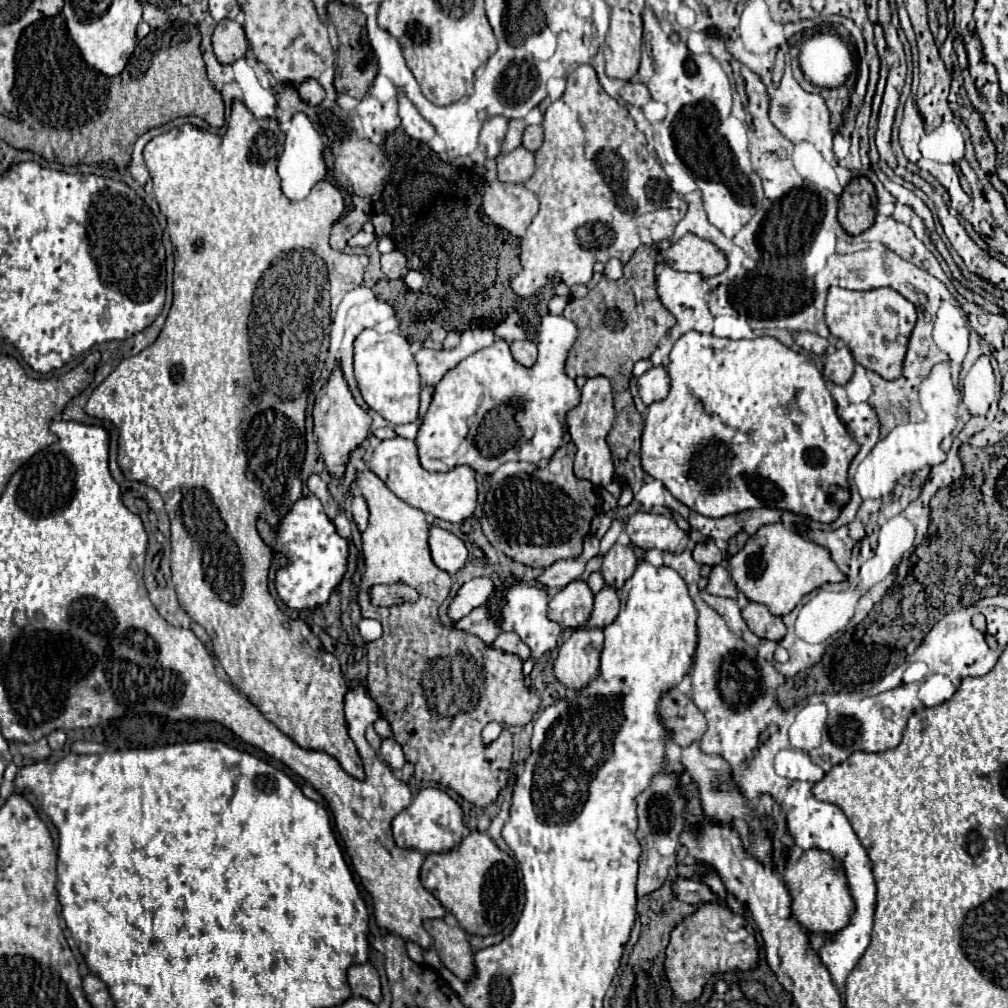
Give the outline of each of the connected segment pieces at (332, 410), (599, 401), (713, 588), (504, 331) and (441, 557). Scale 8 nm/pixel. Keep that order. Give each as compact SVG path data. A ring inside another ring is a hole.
M336 367L330 373L326 385L318 391L316 403L314 403L314 433L318 435L318 447L320 447L320 453L326 461L330 475L340 477L344 473L344 461L348 453L354 451L368 437L370 425L372 425L372 417L356 405L342 369Z
M592 377L582 387L580 403L568 411L566 425L568 425L570 437L576 445L574 473L580 479L592 481L592 485L596 485L596 487L606 487L614 479L614 463L612 463L610 449L606 445L606 435L608 435L612 423L614 423L614 405L612 405L610 381L606 377Z
M724 565L712 567L706 591L712 595L720 595L720 597L736 597L736 585Z
M510 313L506 317L506 321L502 321L496 329L494 329L496 339L504 339L506 343L518 341L518 339L526 339L526 329L522 325L522 315L520 313Z
M430 527L430 551L434 563L448 573L456 573L468 559L464 541L442 527Z

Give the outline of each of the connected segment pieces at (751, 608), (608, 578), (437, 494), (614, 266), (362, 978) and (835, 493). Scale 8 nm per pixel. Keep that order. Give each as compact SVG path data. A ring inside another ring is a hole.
M748 603L742 609L742 617L748 623L750 631L754 631L758 637L762 639L770 639L770 641L780 641L786 635L786 625L782 623L780 617L772 615L768 611L766 605L760 603Z
M614 543L610 547L610 551L604 555L604 563L602 563L600 571L608 585L620 589L624 585L624 581L628 577L632 577L634 565L636 565L636 555L634 555L632 545Z
M402 437L384 439L374 449L368 467L388 485L388 489L396 497L400 497L402 501L406 501L408 505L412 505L416 509L422 509L424 513L432 513L438 519L458 523L458 521L472 517L472 513L476 509L478 485L474 479L474 471L468 465L460 465L448 473L430 473L430 471L422 469L414 441L408 441Z
M610 259L610 261L606 263L604 275L610 277L610 279L620 279L620 277L624 275L624 265L622 265L618 259Z
M372 963L352 965L348 969L348 983L350 983L354 997L364 997L372 1003L378 1003L380 997L382 997L380 977L378 977L378 971L374 969Z
M686 333L674 343L668 375L668 397L648 407L642 431L642 469L662 479L678 501L706 517L756 507L788 509L822 523L838 517L848 495L848 467L860 447L838 419L822 373L806 355L794 353L774 337L732 341Z

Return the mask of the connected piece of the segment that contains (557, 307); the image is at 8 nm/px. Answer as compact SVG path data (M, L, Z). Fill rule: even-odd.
M555 295L548 303L548 311L552 315L561 315L567 303L567 297Z

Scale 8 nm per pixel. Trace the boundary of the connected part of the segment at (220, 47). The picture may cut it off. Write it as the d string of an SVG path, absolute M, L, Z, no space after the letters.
M224 19L216 25L212 33L212 47L216 59L222 65L232 65L248 51L248 39L244 29L236 21Z

